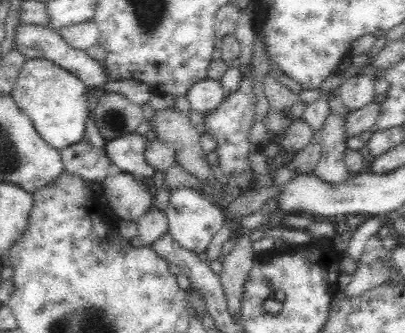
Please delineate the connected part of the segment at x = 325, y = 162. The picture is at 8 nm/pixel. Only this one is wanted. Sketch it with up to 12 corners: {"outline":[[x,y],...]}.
{"outline":[[331,112],[322,125],[322,156],[313,174],[328,185],[355,177],[344,162],[343,123]]}

